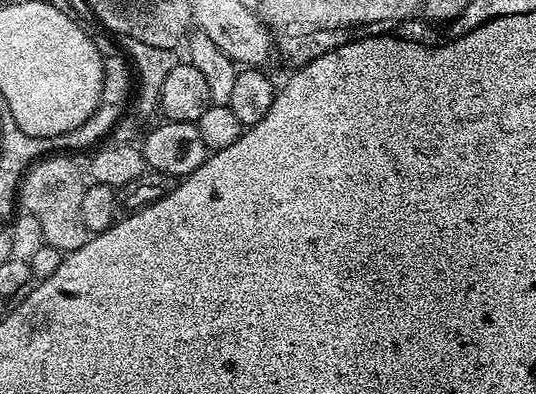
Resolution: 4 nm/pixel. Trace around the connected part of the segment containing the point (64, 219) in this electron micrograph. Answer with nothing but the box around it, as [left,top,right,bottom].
[17,153,92,253]

